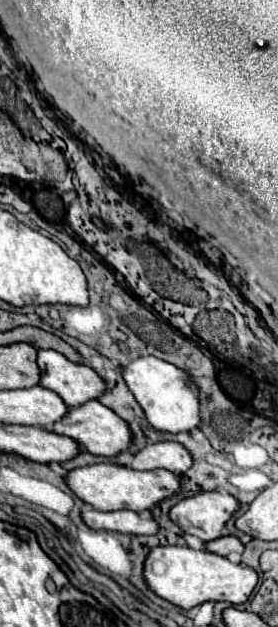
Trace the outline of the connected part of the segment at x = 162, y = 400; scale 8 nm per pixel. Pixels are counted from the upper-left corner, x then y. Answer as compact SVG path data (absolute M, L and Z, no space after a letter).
M142 356L122 368L122 378L136 402L142 406L146 420L152 428L162 432L190 432L200 424L198 416L198 388L192 384L188 374L178 366L158 360L156 356Z

